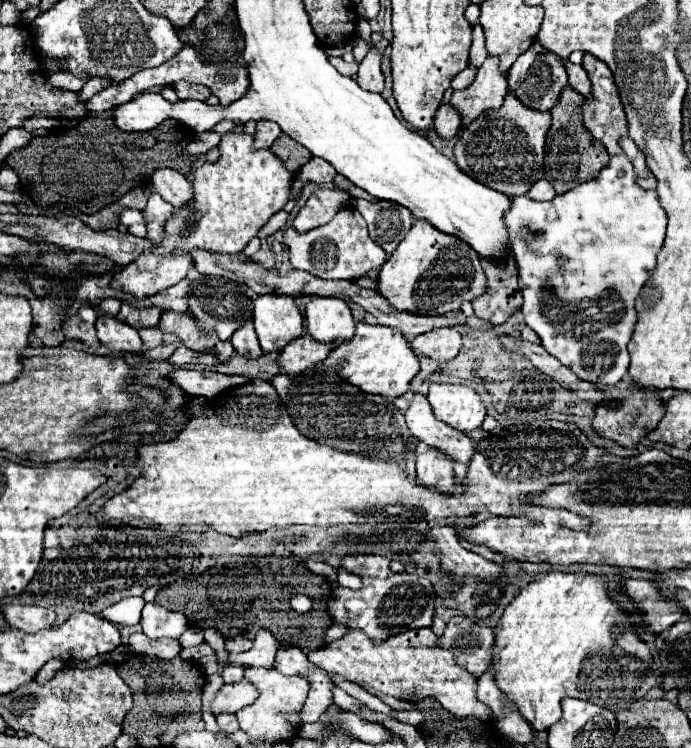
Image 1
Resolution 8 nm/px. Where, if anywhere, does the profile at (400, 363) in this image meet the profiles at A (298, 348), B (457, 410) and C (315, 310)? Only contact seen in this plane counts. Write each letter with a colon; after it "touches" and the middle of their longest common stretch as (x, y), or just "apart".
A: touches (329, 352)
B: apart
C: touches (351, 336)

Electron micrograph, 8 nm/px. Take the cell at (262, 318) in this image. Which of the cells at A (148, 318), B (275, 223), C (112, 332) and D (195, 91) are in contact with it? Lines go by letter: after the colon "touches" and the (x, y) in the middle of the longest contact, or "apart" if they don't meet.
A: apart
B: apart
C: apart
D: apart

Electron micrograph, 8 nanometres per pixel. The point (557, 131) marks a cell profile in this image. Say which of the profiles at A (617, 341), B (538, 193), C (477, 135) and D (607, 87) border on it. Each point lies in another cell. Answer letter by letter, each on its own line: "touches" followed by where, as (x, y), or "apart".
A: touches (587, 180)
B: touches (551, 185)
C: touches (543, 149)
D: touches (596, 138)

